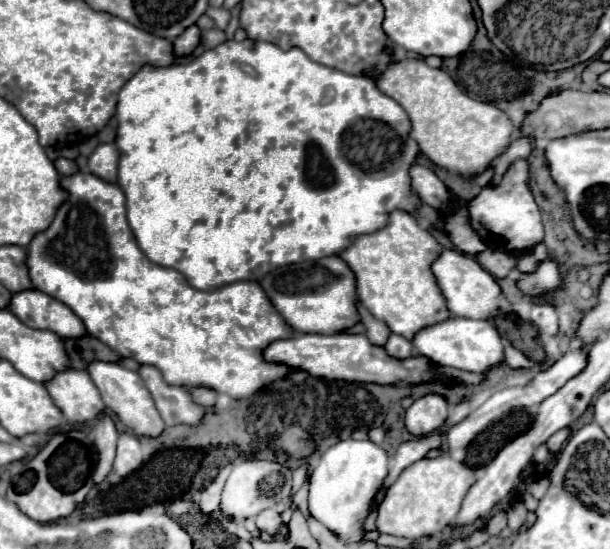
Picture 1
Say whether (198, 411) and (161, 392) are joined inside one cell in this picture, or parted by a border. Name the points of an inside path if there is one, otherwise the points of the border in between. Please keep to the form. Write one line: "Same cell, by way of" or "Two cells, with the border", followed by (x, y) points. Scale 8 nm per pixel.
Same cell, by way of (182, 398)

